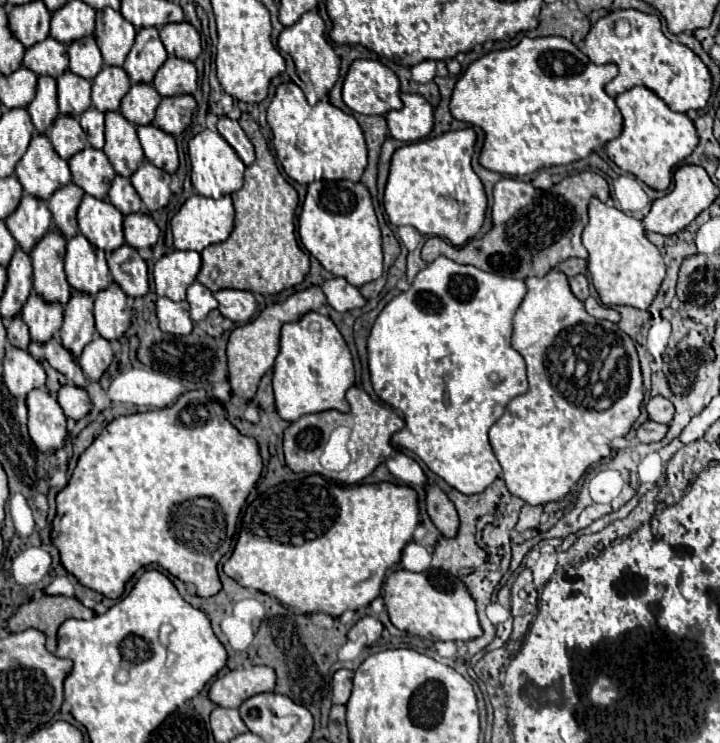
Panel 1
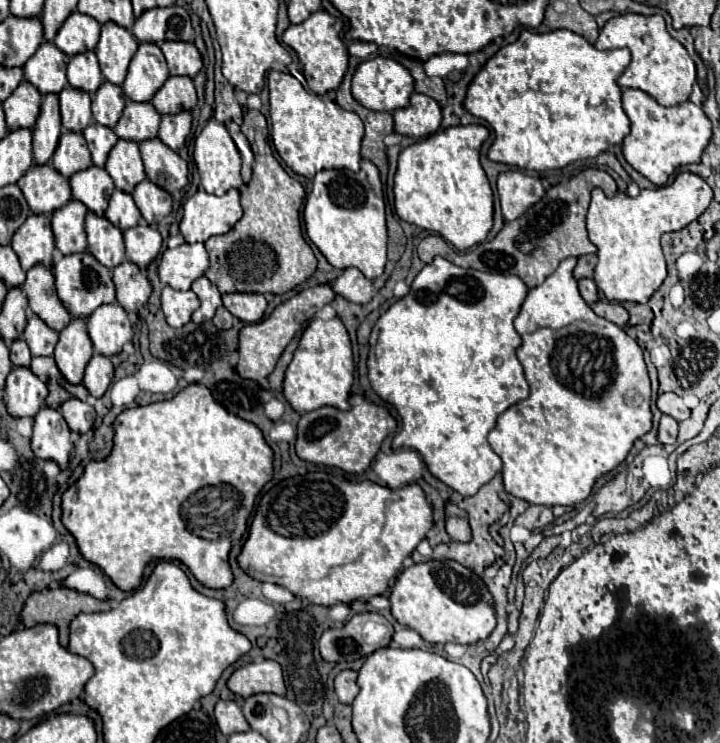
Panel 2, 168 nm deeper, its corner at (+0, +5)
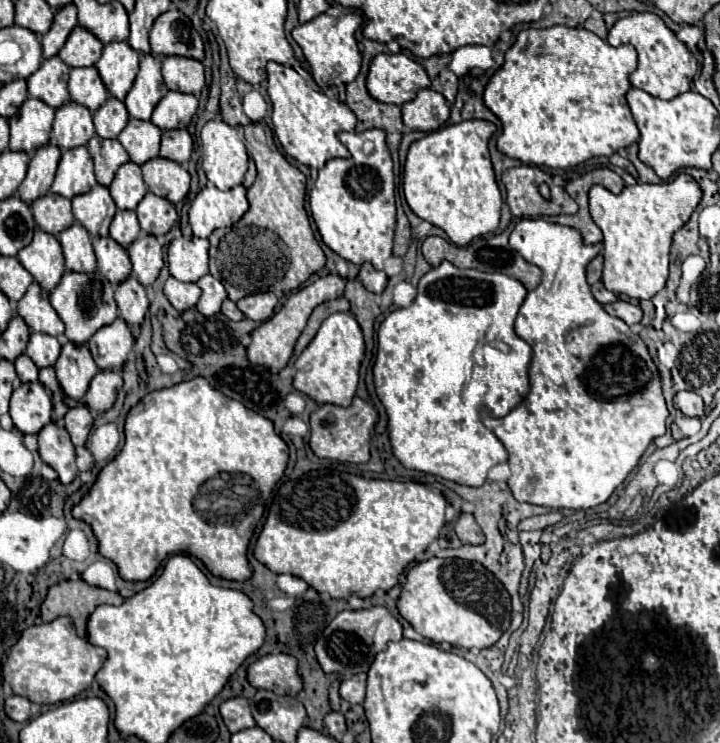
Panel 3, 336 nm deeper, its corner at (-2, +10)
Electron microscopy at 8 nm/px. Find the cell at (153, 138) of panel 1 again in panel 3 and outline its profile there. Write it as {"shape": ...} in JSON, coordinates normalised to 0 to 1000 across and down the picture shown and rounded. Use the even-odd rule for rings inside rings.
{"shape":[[[228,213],[203,218],[203,223],[197,223],[197,240],[211,261],[239,275],[256,269],[264,253],[264,234],[244,218],[231,218]]]}

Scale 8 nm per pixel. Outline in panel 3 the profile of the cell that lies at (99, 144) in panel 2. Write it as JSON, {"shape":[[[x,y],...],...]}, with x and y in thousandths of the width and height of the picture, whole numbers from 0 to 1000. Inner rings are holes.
{"shape":[[[131,183],[122,191],[122,205],[131,215],[131,234],[139,250],[153,250],[164,226],[178,218],[178,207],[164,188],[144,188]]]}

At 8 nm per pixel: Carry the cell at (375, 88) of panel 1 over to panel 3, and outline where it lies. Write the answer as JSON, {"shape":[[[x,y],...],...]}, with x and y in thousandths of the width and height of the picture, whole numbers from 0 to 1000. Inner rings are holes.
{"shape":[[[525,73],[517,81],[508,116],[525,137],[558,143],[575,135],[581,121],[597,118],[597,105],[589,89],[561,73]]]}

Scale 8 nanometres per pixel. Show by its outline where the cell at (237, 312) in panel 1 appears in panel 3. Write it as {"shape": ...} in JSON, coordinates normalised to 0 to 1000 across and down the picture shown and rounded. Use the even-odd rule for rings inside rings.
{"shape":[[[381,393],[353,396],[353,398],[342,398],[331,404],[331,415],[339,420],[339,425],[356,433],[369,433],[381,423],[383,409],[386,409],[386,401]]]}

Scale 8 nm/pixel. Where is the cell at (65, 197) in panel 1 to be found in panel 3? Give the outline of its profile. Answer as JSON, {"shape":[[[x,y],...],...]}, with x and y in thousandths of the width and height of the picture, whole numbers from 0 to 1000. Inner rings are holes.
{"shape":[[[103,301],[97,304],[97,310],[89,310],[83,315],[83,328],[89,336],[94,366],[119,366],[119,369],[133,366],[133,345],[128,336],[125,315],[119,315],[114,304]]]}

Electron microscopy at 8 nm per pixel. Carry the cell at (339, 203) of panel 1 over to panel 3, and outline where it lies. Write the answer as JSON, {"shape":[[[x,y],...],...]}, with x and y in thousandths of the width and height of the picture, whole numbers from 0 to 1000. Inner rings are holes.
{"shape":[[[511,172],[500,180],[472,178],[469,183],[489,207],[486,213],[456,215],[443,229],[442,242],[431,256],[431,285],[456,334],[494,358],[514,353],[522,363],[531,363],[533,350],[544,345],[550,307],[547,221],[536,197],[536,178],[531,172]],[[508,191],[519,194],[517,207],[506,207],[503,197]]]}

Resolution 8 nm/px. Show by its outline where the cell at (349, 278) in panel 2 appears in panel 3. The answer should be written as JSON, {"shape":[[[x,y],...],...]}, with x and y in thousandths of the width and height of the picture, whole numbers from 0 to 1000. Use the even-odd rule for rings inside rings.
{"shape":[[[506,355],[500,361],[500,377],[503,377],[503,382],[506,382],[508,390],[514,390],[519,396],[531,396],[531,390],[536,388],[539,371],[536,371],[536,366],[519,363],[517,355]]]}

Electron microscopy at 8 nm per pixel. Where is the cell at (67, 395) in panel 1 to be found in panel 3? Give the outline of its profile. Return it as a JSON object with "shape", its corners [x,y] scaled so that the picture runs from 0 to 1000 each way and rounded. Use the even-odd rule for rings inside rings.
{"shape":[[[108,546],[108,549],[100,549],[94,552],[92,563],[89,563],[89,573],[100,590],[100,598],[106,603],[111,600],[119,600],[119,592],[125,587],[125,579],[128,579],[128,557],[119,546]]]}

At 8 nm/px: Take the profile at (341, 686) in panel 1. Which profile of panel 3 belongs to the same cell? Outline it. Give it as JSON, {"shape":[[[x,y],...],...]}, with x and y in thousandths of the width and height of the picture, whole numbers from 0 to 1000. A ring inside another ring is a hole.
{"shape":[[[494,907],[489,913],[475,915],[472,937],[486,948],[503,948],[508,934],[508,907]]]}

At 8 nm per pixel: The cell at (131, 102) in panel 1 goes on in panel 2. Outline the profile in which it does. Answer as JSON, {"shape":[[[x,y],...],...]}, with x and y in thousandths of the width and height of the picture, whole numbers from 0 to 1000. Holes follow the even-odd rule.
{"shape":[[[178,136],[158,176],[169,187],[183,187],[194,192],[200,187],[217,184],[219,166],[222,166],[222,152],[208,136],[200,136],[200,139]]]}

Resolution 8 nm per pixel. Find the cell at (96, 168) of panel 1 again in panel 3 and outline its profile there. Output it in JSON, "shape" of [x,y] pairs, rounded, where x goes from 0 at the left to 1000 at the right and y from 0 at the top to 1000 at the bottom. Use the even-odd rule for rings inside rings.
{"shape":[[[133,248],[125,261],[103,266],[100,288],[106,299],[122,310],[125,318],[150,318],[150,304],[161,288],[161,277],[150,253]]]}

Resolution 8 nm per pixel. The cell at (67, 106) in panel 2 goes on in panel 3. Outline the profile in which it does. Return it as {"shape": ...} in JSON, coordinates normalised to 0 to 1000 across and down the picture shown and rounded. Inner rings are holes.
{"shape":[[[92,137],[86,148],[78,148],[72,188],[83,202],[119,197],[128,183],[133,183],[133,175],[128,167],[125,148],[108,143],[106,137]]]}

